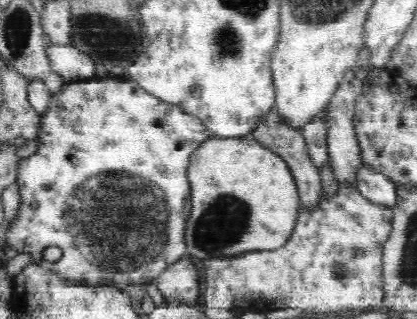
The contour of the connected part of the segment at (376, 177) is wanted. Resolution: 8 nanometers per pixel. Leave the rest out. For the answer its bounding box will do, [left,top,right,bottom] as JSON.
[358,169,399,210]

